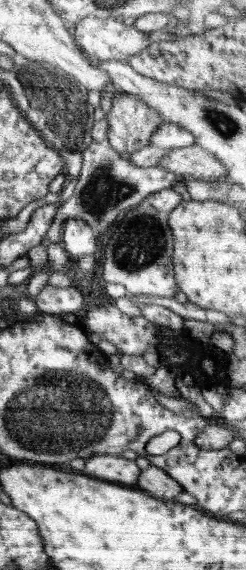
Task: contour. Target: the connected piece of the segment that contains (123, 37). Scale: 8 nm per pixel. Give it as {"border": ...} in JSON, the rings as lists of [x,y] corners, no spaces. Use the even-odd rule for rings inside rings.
{"border":[[[86,16],[71,31],[76,43],[98,62],[126,62],[150,44],[149,33],[140,32],[114,17]]]}

